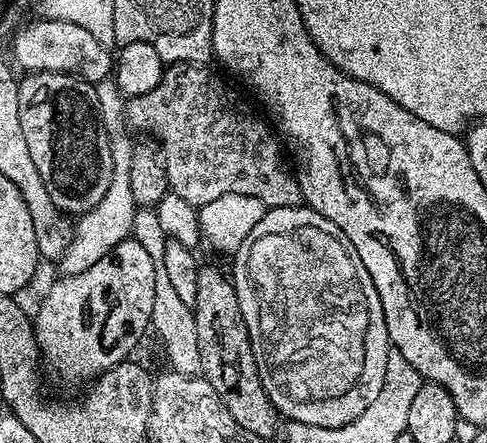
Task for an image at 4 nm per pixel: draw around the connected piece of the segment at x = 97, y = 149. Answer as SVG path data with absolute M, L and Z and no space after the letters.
M33 72L24 75L19 80L17 110L21 114L21 134L25 134L25 146L29 146L29 155L33 158L33 166L37 166L37 174L41 174L41 182L45 182L45 190L49 190L49 198L53 198L53 204L65 214L92 212L97 206L97 202L101 202L101 198L105 198L105 190L109 190L109 182L113 182L111 141L107 129L103 127L103 115L99 112L99 99L95 89L96 85L88 84L86 79L69 72Z

